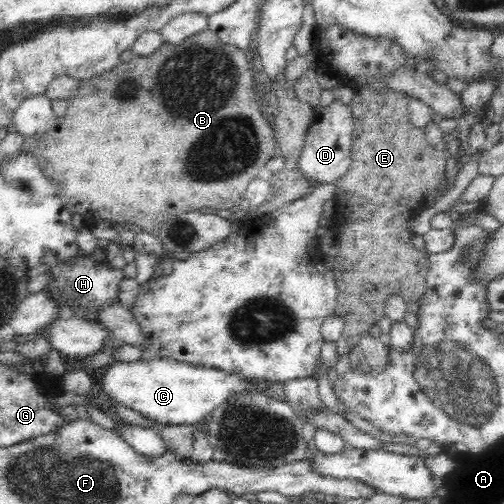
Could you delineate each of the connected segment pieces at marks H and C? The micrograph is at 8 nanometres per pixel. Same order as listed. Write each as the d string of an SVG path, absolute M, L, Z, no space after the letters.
M87 255L52 265L44 273L49 275L48 286L44 290L64 307L62 312L69 310L71 316L82 317L90 323L100 325L103 325L103 322L99 314L112 303L119 302L120 284L125 281L123 269L110 268L107 263L92 261Z
M142 358L136 362L115 362L101 378L101 387L111 402L123 404L154 420L158 426L203 426L208 414L236 392L252 390L252 383L238 374L203 366L192 366L168 358Z

